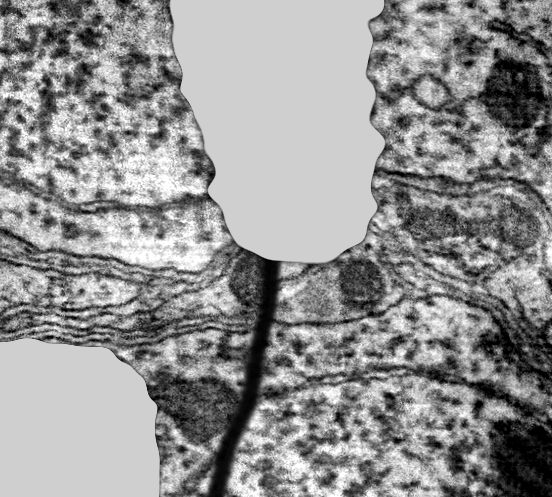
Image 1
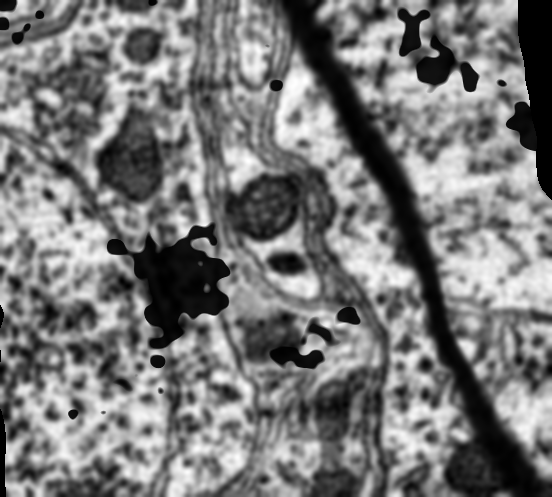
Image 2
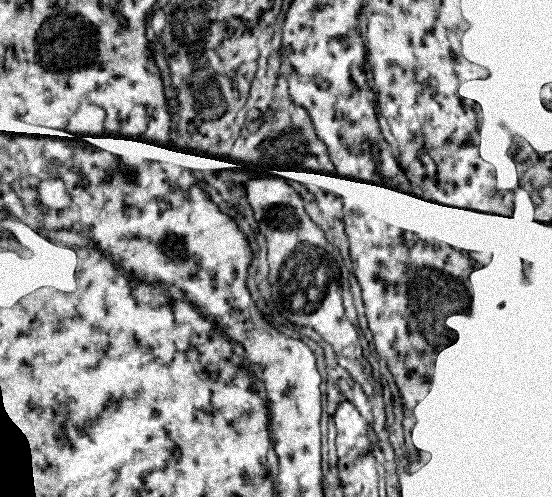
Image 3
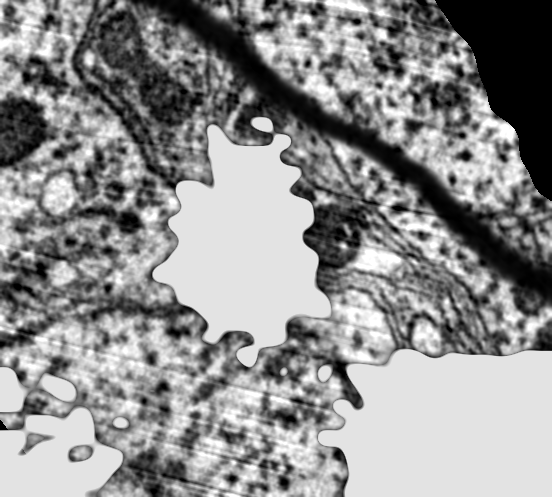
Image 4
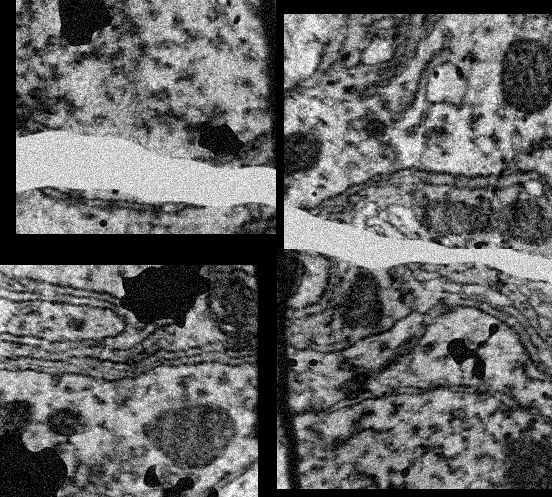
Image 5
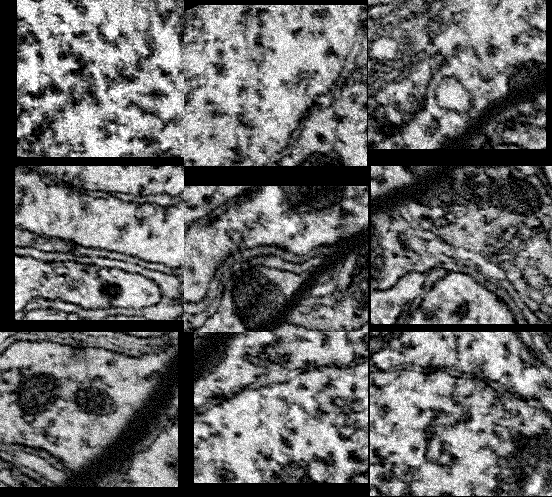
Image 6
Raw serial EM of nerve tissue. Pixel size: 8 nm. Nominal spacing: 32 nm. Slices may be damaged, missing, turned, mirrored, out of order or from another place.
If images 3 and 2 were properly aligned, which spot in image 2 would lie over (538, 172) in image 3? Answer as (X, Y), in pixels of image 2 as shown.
(16, 268)

